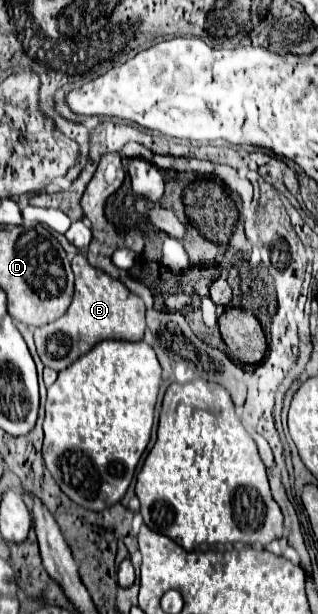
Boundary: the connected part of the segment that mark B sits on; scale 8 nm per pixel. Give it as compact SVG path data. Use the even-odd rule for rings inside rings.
M75 255L71 261L75 273L75 297L71 307L57 321L35 329L37 353L45 367L61 371L85 355L93 345L105 339L141 341L145 331L145 303L131 293L121 281L91 267L85 255Z

